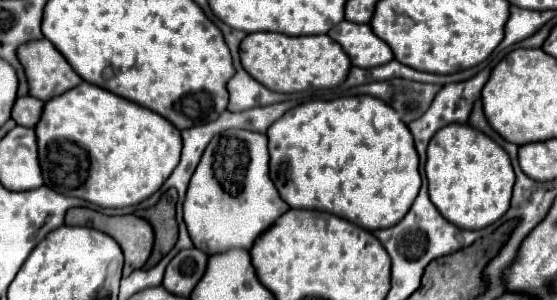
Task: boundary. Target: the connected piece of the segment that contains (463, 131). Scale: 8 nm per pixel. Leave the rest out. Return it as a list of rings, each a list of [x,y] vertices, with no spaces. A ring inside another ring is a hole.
[[[452,124],[436,132],[428,144],[424,170],[432,204],[458,228],[482,230],[500,220],[510,208],[514,186],[510,158],[492,138],[468,124]]]

